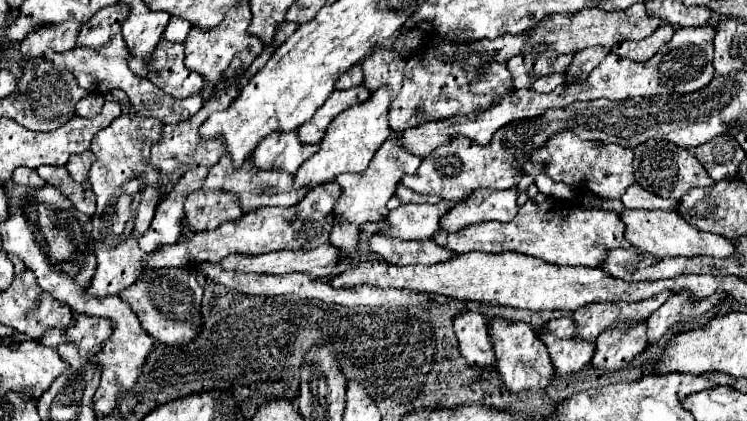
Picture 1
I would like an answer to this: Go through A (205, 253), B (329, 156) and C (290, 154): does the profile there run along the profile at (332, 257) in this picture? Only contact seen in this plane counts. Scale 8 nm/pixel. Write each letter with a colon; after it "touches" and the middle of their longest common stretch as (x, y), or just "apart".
A: touches (273, 251)
B: apart
C: apart

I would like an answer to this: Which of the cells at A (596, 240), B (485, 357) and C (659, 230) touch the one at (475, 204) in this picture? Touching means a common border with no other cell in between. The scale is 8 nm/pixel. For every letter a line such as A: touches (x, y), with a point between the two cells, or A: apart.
A: touches (480, 222)
B: apart
C: apart

